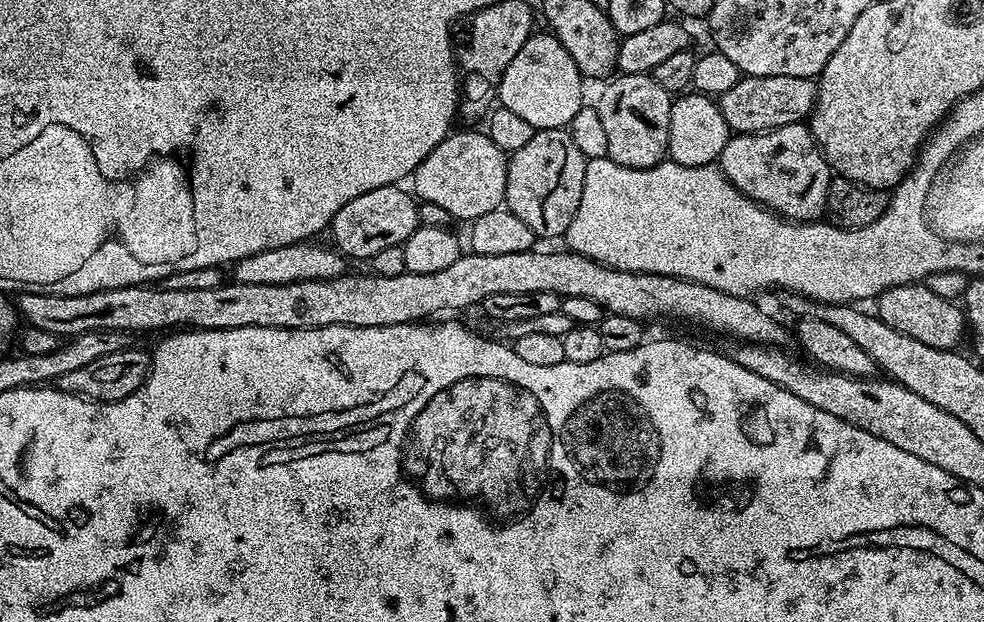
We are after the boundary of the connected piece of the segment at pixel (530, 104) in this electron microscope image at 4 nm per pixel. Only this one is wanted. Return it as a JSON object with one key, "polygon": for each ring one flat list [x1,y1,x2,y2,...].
{"polygon":[[533,34,522,46,522,50,514,54,514,62,510,62,510,66,506,66,506,70,500,75,498,104,499,107,520,115,525,122,530,122,530,126,534,129,568,128,574,114,578,114,578,110,585,107,584,84,586,84,585,77,580,75,578,66,572,65,570,54,564,52,562,42,558,42,551,34,545,36]]}

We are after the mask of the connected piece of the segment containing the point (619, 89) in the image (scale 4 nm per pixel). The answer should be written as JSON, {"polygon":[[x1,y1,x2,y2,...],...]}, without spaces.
{"polygon":[[642,72,620,74,605,84,608,85,601,90,600,101,595,101,594,107,606,130,608,159,627,168,649,168,659,164,668,155,673,97,665,88,658,86,653,76]]}

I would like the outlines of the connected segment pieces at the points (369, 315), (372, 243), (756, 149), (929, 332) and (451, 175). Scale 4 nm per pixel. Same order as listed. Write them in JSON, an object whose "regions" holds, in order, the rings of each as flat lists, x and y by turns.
{"regions":[[[529,250,526,252,519,252,518,254,478,254,474,251,469,251,467,254,462,254,458,258,458,262,453,262,451,266,446,266,446,270,438,270,438,274,414,274,413,272,403,272,402,274,394,274,394,278,382,278,375,274,367,274,368,276,351,276,351,274,345,274,343,276,335,276,329,280,307,280,306,282,290,282,289,284,275,284,274,286,258,286,257,284,237,284,235,282,225,282,220,287,214,290,166,290,162,286,149,286,146,284,135,284,134,286,126,286,125,288,103,288,98,290,94,294,78,294,77,296,54,296,48,292,21,292,19,293,18,300,20,300,20,308,18,312,21,317,24,316,28,319,27,323,33,328,41,328,42,330,50,330,54,334,58,334,62,338,71,338,82,334,83,332,97,332,98,330,118,330,119,332,126,332,129,334,135,334,135,332,160,332,165,330,199,330,202,328,241,328,242,326,262,326,263,328,321,328,322,326,398,326,399,324,415,324,417,322,427,321,429,318,436,318,439,312,448,312,444,314,456,314,459,308,468,308,471,304,476,306,483,305,486,298,490,298,490,294,534,294,535,292,549,292,550,294,558,294,563,297,570,298,590,298,600,306,605,313,612,313,614,315,625,315,626,318,632,318,641,320,643,322,649,322,649,320,656,320,659,316,665,316,668,320,685,320,688,324,697,324,700,328,709,328,712,332,721,332,724,336,733,336,733,341,743,342,745,344,763,344,765,346,780,346,783,345,784,340,784,328,771,316,768,312,763,312,758,305,755,304,755,299,748,296,735,296,734,294,726,294,722,290,714,290,710,286,702,286,696,284,692,280,680,280,677,276,659,276,658,274,646,274,645,272,623,272,617,268,610,268,607,264,599,264,596,260,591,260,588,256,583,256,577,252,571,250,563,250,564,252,536,252,537,250]],[[394,184,378,186,378,190,370,190,370,194,361,194,359,198,354,198,354,202,346,202,346,206,342,206,342,210,338,210,338,214,334,214,332,219,330,233,332,232,333,241,331,240,331,243,345,257,353,256,356,260,364,261,378,254,378,250,386,250,386,246,404,245,410,238,410,234,414,234,414,230,421,227,421,222,417,201,407,191,404,193,402,189,403,187]],[[807,123,782,126,769,132,741,132,733,135,722,150,718,167,739,192,786,220,816,222,825,215,828,206,828,187,834,173,829,168,826,158,820,153,820,149,816,147,816,139,812,137,811,127]],[[924,282,904,284,901,288,890,288,875,301,875,315,882,322,894,326,902,334,923,342,925,346,934,346,938,350,952,350,956,343,966,336,966,317,953,301,938,294,927,287]],[[449,131,448,136,422,158,410,177,411,191,423,202,434,202,442,206,453,221,471,222,490,214,490,210,505,207,506,170,508,156,488,137,487,131,456,132]]]}

